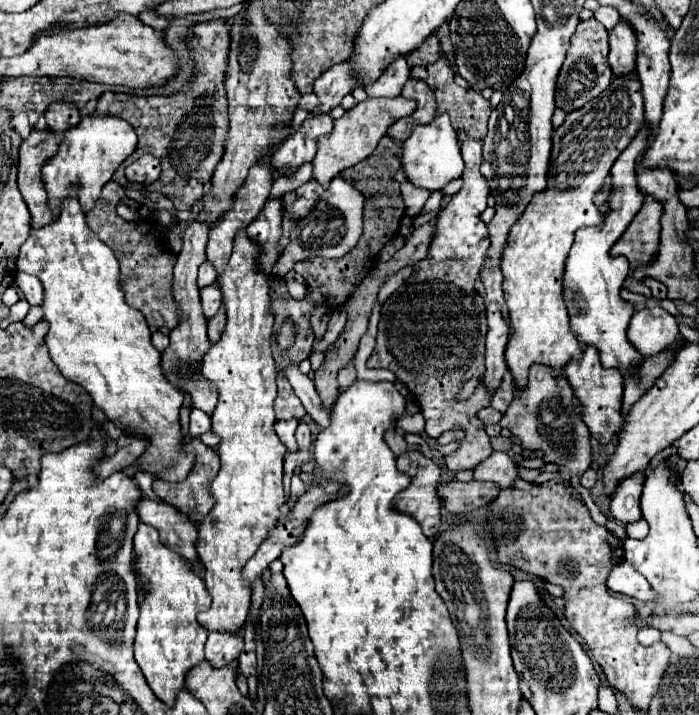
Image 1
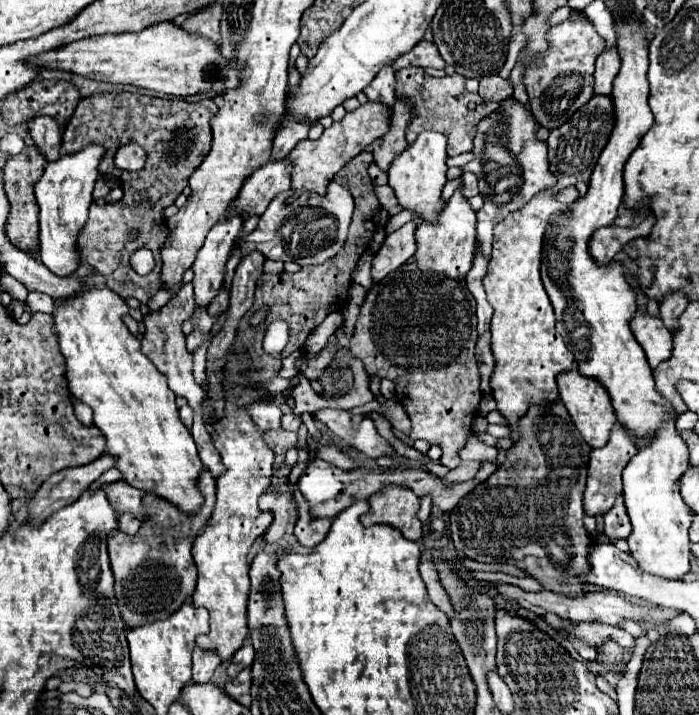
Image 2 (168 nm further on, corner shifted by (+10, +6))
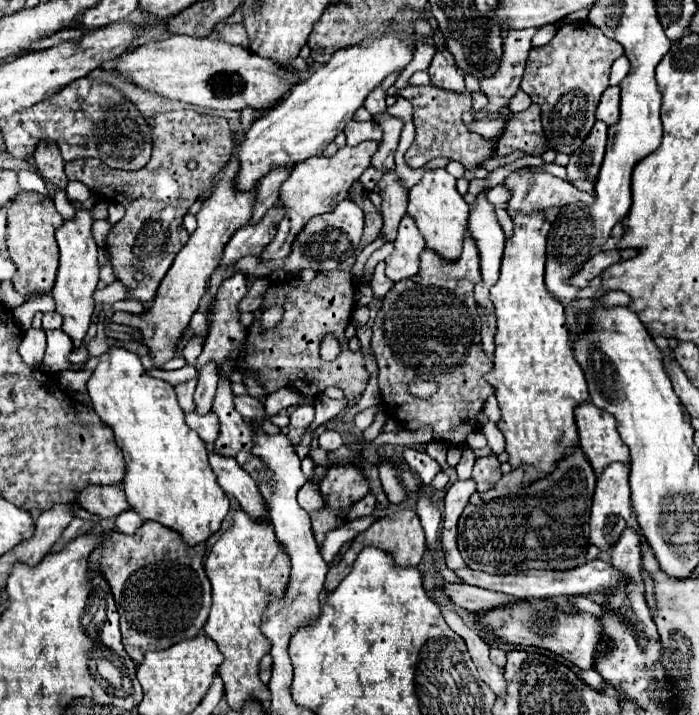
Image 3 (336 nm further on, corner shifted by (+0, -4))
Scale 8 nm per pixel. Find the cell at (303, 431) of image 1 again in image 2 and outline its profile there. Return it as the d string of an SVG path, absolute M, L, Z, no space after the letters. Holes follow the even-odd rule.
M287 412L287 414L281 416L281 426L283 426L285 430L297 432L297 428L301 426L301 416L299 416L299 414L293 414L293 412Z

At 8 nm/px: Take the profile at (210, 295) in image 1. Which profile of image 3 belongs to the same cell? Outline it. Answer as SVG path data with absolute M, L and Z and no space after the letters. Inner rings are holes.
M215 362L201 366L197 390L195 390L195 406L197 406L199 414L207 414L211 410L211 402L215 396L217 382L219 382L219 366Z

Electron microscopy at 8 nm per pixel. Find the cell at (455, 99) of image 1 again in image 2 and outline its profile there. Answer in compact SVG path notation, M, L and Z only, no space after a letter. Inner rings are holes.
M401 68L395 74L397 84L397 98L411 100L413 110L413 122L409 122L407 134L407 146L411 146L417 138L417 134L425 130L435 130L447 136L447 154L457 156L463 152L473 150L473 138L477 130L477 122L481 118L487 118L489 114L499 110L499 102L485 102L479 94L471 94L465 90L465 78L461 74L447 74L443 78L431 78L421 68ZM469 102L475 102L477 108L469 110Z

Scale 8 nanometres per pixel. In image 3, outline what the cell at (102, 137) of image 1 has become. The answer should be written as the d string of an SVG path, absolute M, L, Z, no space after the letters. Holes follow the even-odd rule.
M75 206L75 216L71 220L65 220L57 230L55 238L59 244L59 270L53 286L53 296L57 302L57 312L63 316L63 332L71 336L73 344L79 346L81 340L87 334L89 320L93 314L93 304L91 296L95 292L95 286L99 282L99 266L97 266L97 244L91 236L91 226L93 226L93 214L89 208L77 208Z

